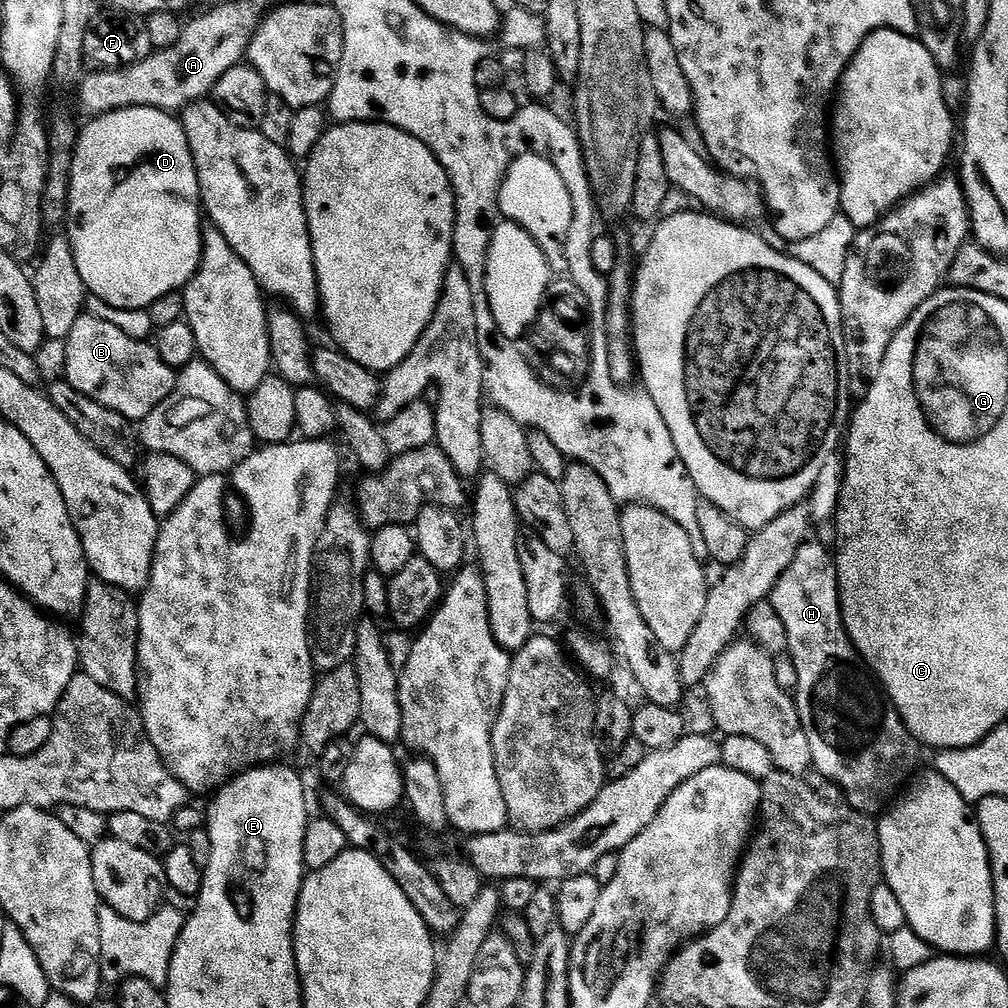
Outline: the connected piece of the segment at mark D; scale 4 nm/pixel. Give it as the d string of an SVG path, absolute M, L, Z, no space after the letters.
M119 108L113 112L103 112L101 116L93 116L87 122L88 125L80 128L76 150L72 153L72 177L70 178L70 198L66 217L66 225L68 224L66 235L72 244L74 262L78 266L78 274L82 274L85 289L95 299L115 308L124 308L127 312L132 312L136 308L147 310L154 302L158 302L158 298L183 290L192 281L192 276L200 265L204 233L202 223L200 224L200 216L202 220L200 183L192 151L186 142L186 134L179 119L173 113L163 112L157 108Z

